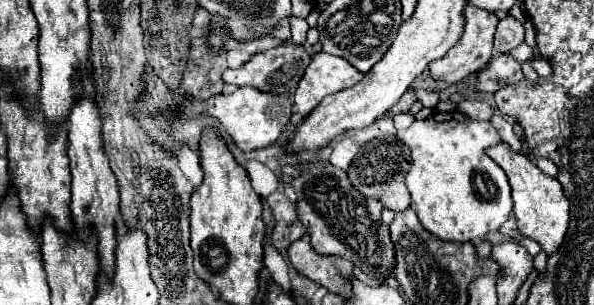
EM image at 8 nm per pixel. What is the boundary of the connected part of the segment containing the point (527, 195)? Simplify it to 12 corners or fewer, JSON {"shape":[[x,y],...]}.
{"shape":[[500,141],[486,153],[512,187],[524,237],[552,255],[568,229],[558,179]]}

